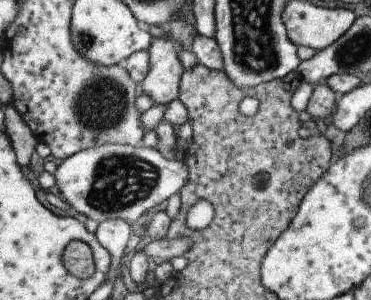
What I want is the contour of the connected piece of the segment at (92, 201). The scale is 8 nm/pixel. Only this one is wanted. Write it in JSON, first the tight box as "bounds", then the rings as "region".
{"bounds":[53,144,189,224],"region":[[[104,144],[57,162],[53,175],[61,197],[74,211],[98,223],[120,218],[132,224],[152,207],[178,194],[189,178],[189,169],[182,161],[166,159],[156,148]]]}

